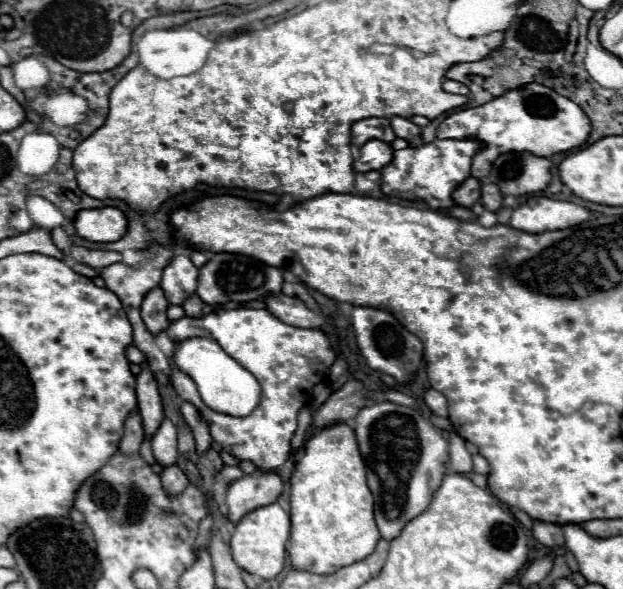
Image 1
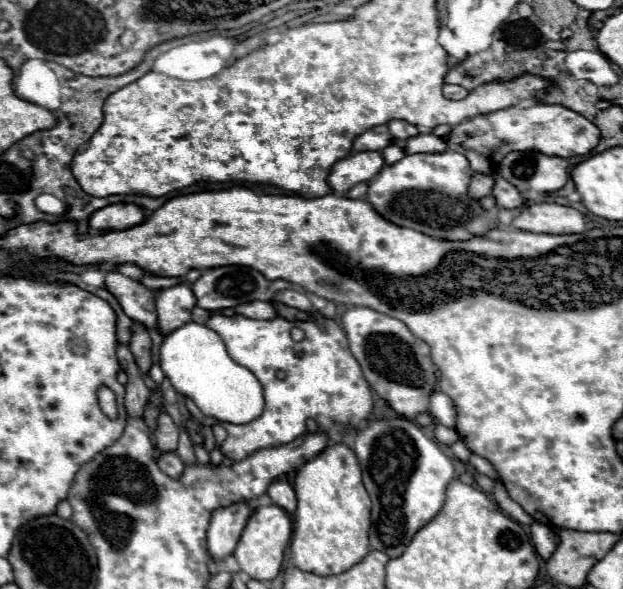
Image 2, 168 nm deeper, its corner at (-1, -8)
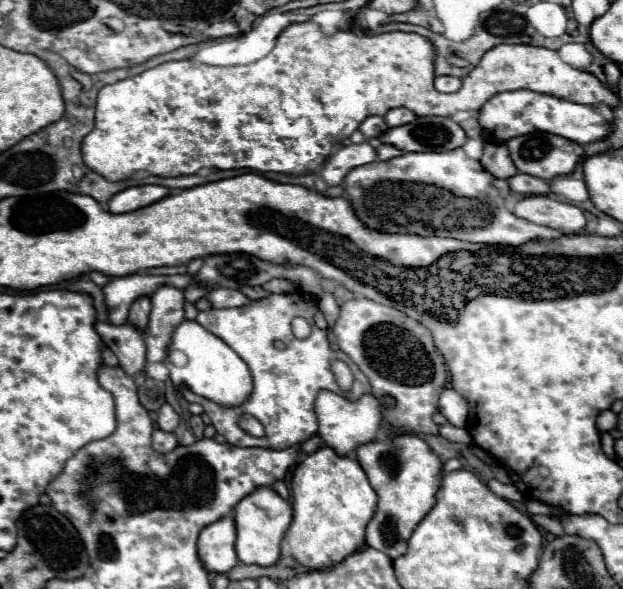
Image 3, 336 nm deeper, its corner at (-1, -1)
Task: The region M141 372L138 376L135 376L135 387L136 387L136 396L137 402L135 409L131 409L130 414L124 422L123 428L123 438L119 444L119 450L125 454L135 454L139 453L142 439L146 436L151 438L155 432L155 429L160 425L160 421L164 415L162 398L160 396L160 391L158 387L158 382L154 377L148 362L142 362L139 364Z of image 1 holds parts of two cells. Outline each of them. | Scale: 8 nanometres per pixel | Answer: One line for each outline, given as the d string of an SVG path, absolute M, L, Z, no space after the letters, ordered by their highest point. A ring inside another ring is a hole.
M148 362L139 364L141 372L135 376L135 387L138 404L141 409L141 417L145 436L151 438L155 429L160 425L164 415L162 398L158 387L158 382L154 377Z
M135 407L135 409L131 409L124 422L123 438L119 444L119 450L125 454L139 453L144 437L141 409Z

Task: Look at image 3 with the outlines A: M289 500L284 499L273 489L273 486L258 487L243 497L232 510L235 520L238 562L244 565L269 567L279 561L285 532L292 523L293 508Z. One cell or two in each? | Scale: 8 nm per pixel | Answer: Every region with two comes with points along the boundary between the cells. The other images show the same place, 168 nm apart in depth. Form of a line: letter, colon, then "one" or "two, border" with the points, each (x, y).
A: one

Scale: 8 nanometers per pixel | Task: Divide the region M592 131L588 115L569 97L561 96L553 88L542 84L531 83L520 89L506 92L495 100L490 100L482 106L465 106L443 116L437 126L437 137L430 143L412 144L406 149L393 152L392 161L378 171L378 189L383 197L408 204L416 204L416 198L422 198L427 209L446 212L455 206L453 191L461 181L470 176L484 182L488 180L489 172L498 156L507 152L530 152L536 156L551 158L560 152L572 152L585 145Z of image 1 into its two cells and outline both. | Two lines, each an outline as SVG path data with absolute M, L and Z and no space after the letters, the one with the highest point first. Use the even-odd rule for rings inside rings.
M531 83L520 89L506 92L495 100L490 100L482 106L465 106L443 116L437 126L437 139L475 140L482 147L473 157L471 176L484 182L488 180L489 172L498 156L507 152L530 152L536 156L551 158L560 152L572 152L585 145L592 131L591 121L588 115L574 103L569 97L561 96L553 88L547 88L542 84Z
M434 139L433 142L412 144L406 149L393 152L392 161L378 171L378 189L383 197L408 204L416 204L416 198L422 198L427 209L446 212L455 206L453 191L461 181L471 176L473 157L482 145L478 141Z

